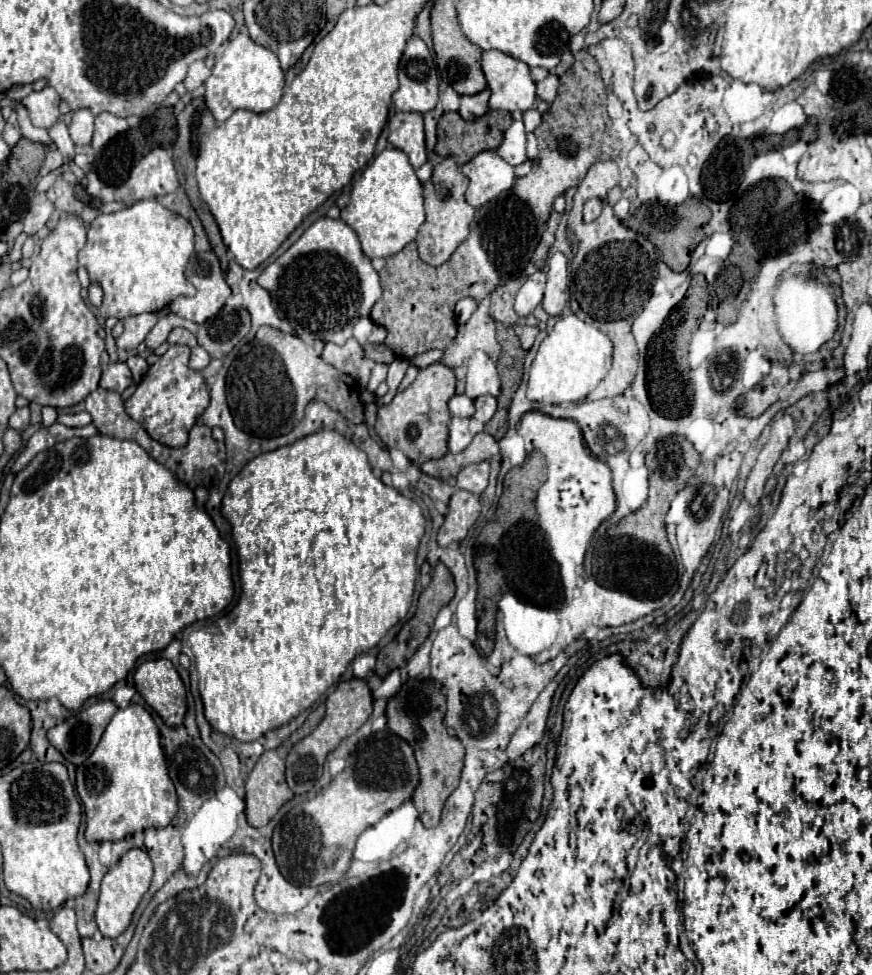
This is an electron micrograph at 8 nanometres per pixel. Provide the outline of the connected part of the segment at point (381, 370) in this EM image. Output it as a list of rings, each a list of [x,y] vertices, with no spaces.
[[[378,363],[372,369],[372,375],[370,375],[370,381],[368,381],[368,387],[366,387],[370,393],[374,393],[376,387],[386,379],[386,371],[388,371],[388,365],[382,365],[382,363]]]

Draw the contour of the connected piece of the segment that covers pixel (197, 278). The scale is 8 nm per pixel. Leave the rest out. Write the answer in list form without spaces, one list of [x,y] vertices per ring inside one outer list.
[[[212,251],[194,253],[186,267],[186,279],[196,287],[196,295],[186,299],[178,297],[170,303],[170,313],[204,323],[214,317],[230,297],[230,287],[224,279],[220,263]]]

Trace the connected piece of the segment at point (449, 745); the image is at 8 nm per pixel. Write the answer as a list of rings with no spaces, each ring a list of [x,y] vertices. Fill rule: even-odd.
[[[410,679],[400,691],[388,701],[386,717],[388,729],[402,739],[406,739],[416,755],[420,769],[420,785],[412,795],[412,803],[420,813],[420,819],[426,827],[436,827],[440,823],[440,813],[450,797],[450,793],[458,787],[460,773],[464,767],[464,747],[458,737],[448,735],[442,719],[446,715],[446,697],[438,683],[430,679]]]

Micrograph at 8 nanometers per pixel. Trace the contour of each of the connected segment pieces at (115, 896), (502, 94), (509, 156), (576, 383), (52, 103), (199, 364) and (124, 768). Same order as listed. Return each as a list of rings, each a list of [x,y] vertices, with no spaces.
[[[130,849],[118,861],[118,865],[114,865],[106,873],[106,877],[102,881],[102,889],[100,889],[98,909],[96,909],[96,923],[98,923],[98,929],[104,937],[116,939],[128,929],[138,903],[142,901],[144,893],[150,887],[150,881],[152,881],[152,861],[150,861],[148,853],[142,849]]]
[[[484,51],[482,53],[482,69],[492,91],[490,109],[502,111],[528,111],[536,103],[536,83],[530,77],[530,67],[520,59],[514,59],[502,51]]]
[[[514,121],[508,127],[508,131],[504,133],[504,139],[496,151],[512,167],[522,165],[526,161],[526,131],[524,131],[522,121]]]
[[[572,313],[560,317],[548,337],[540,343],[538,355],[532,361],[528,377],[528,399],[538,403],[540,411],[548,415],[552,412],[552,405],[600,401],[588,399],[588,393],[594,391],[608,373],[612,365],[612,351],[612,341],[602,331],[590,327]]]
[[[44,87],[42,91],[30,93],[26,99],[22,99],[22,103],[28,107],[34,127],[50,129],[60,119],[60,97],[52,87]]]
[[[194,347],[192,355],[190,355],[190,369],[202,371],[208,363],[210,363],[210,355],[202,347]]]
[[[130,705],[126,709],[118,709],[112,721],[108,723],[102,741],[90,759],[78,767],[76,771],[76,791],[82,799],[86,811],[86,841],[122,841],[126,835],[148,827],[166,827],[178,811],[178,797],[174,783],[168,775],[166,757],[160,745],[160,733],[152,719],[152,715],[140,707]]]

